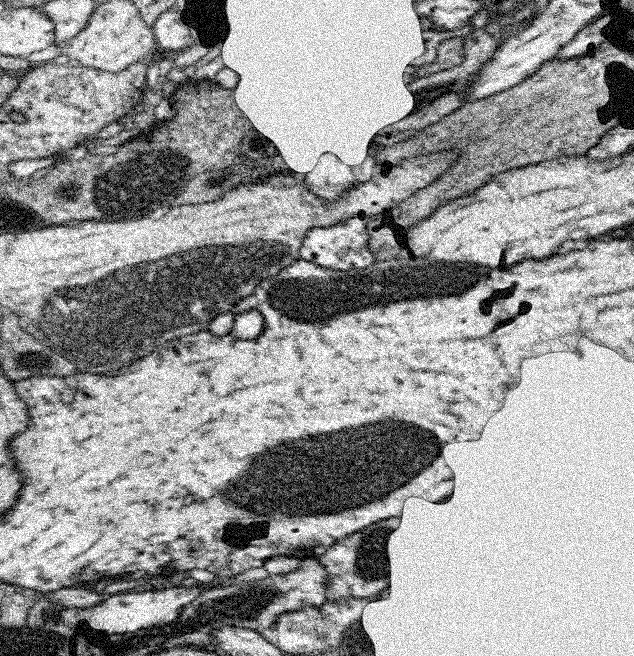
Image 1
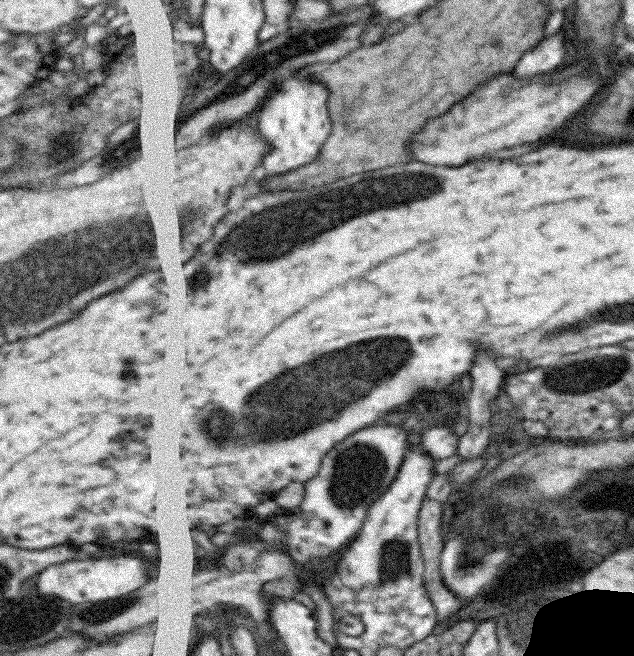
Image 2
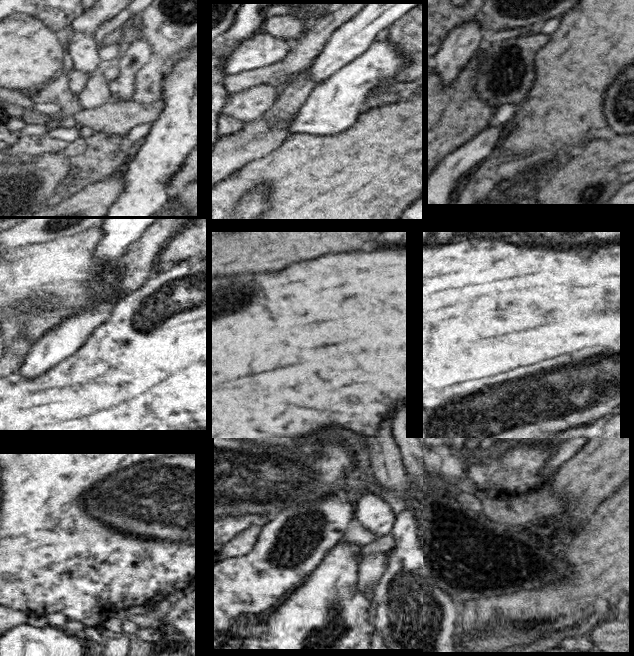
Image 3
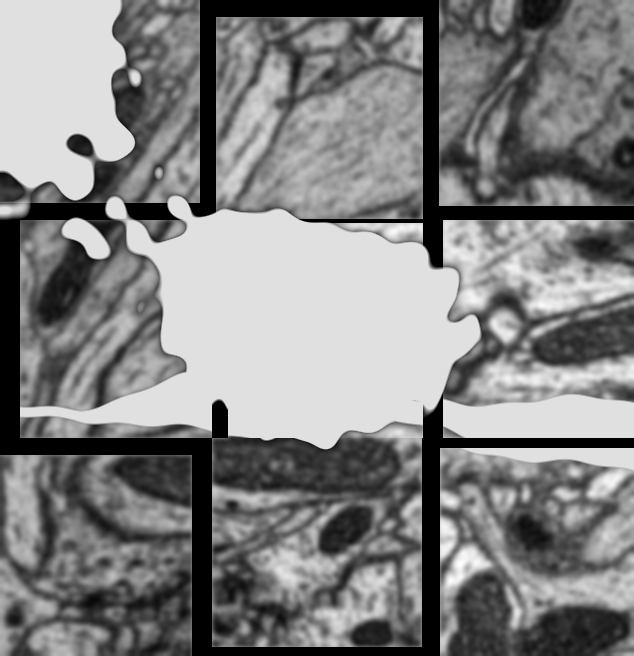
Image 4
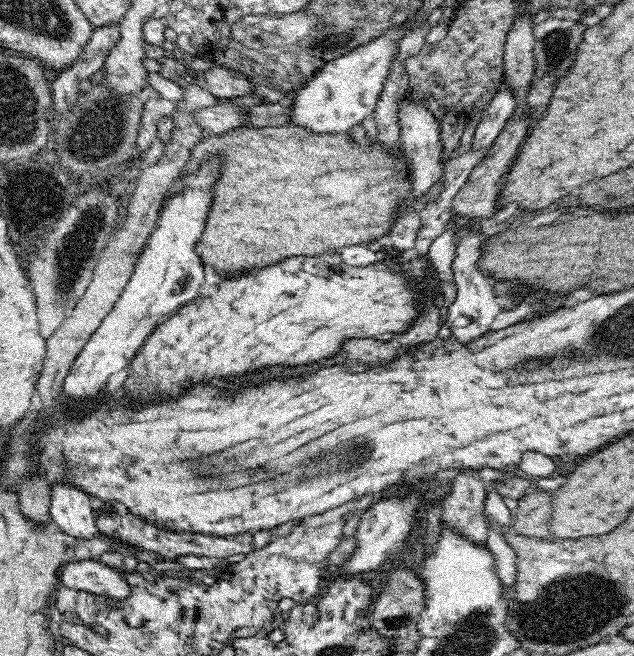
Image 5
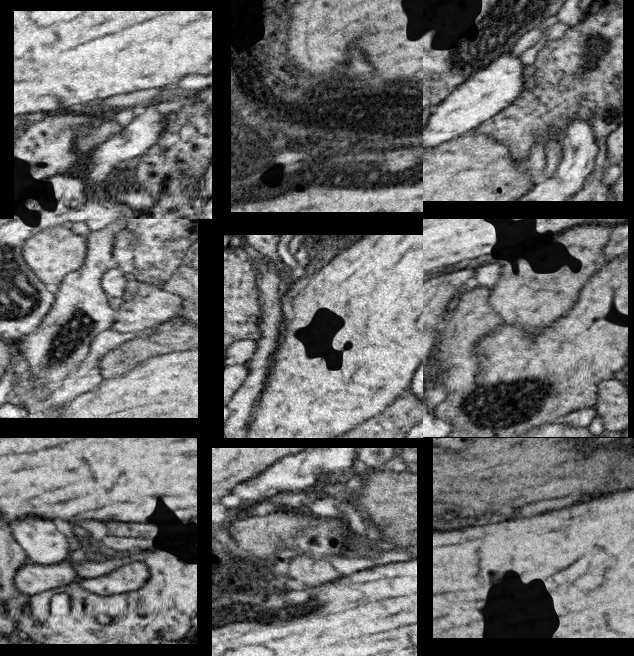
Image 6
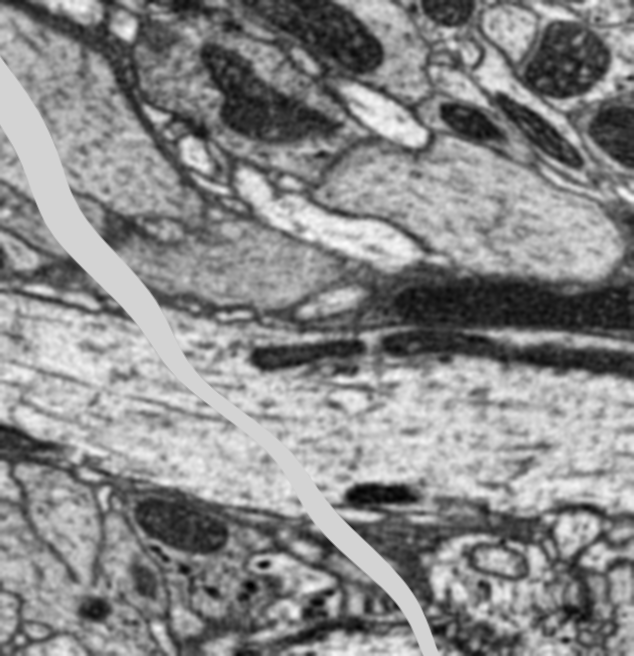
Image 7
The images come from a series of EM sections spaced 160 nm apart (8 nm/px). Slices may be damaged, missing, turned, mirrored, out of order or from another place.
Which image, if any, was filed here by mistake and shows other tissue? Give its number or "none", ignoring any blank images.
none

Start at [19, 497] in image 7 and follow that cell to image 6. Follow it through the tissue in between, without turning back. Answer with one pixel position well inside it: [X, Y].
[622, 239]

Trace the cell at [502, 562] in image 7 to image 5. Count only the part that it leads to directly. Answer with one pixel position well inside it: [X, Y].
[96, 577]

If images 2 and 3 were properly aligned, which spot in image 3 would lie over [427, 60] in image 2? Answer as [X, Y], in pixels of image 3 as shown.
[383, 138]

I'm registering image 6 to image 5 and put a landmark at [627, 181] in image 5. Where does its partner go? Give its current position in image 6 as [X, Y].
[371, 432]

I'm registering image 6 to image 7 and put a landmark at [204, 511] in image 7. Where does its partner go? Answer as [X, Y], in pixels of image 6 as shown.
[195, 89]

